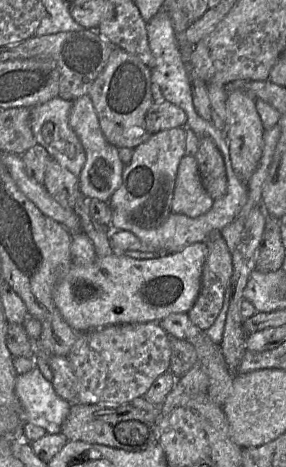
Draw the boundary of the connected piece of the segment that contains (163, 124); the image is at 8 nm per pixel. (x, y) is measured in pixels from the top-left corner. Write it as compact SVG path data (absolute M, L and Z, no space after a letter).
M168 101L155 102L145 116L146 129L152 134L184 127L186 121L185 111Z

